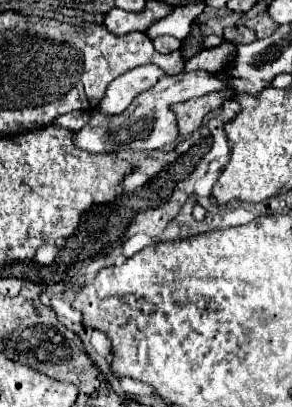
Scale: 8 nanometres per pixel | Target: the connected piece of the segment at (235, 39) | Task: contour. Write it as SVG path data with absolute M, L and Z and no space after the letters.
M232 25L232 27L224 29L224 39L230 41L230 43L234 43L234 45L240 45L240 43L252 43L252 41L256 41L256 35L246 25Z

